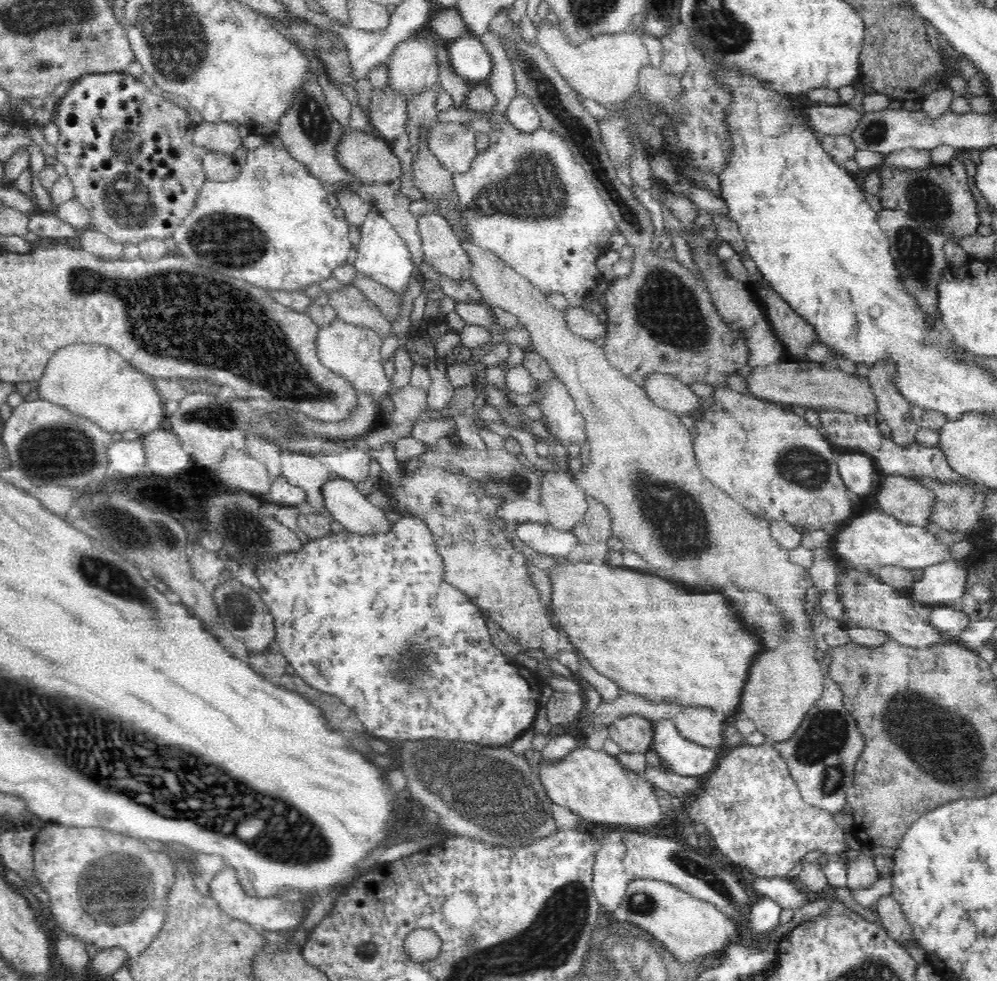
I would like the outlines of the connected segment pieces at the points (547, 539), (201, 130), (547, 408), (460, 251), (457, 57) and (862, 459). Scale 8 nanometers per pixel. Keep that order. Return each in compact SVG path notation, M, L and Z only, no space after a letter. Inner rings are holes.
M539 522L517 523L514 533L534 551L544 551L556 559L565 559L578 542L572 531L559 531L550 524Z
M206 122L195 125L193 144L215 153L231 155L242 146L238 127L229 122Z
M559 379L543 385L544 390L542 402L539 403L543 416L546 416L550 431L562 446L587 443L587 431L585 418L576 408L575 400L571 397L566 385Z
M431 211L417 219L426 262L442 276L470 279L473 262L463 247L461 235L454 231L446 216Z
M469 34L446 45L452 72L473 84L485 83L492 72L492 57L478 37Z
M844 454L837 459L837 466L840 477L846 485L846 488L859 497L867 496L873 493L875 465L870 457L860 454Z

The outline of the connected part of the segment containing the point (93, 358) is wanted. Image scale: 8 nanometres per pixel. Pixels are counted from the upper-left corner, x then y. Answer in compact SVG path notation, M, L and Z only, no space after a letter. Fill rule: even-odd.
M78 343L60 348L48 359L43 375L32 387L36 388L40 399L66 407L74 414L89 418L94 424L112 434L136 430L142 436L148 435L160 428L160 422L167 415L163 406L164 400L158 394L153 379L142 371L138 372L135 367L132 368L131 363L106 345Z

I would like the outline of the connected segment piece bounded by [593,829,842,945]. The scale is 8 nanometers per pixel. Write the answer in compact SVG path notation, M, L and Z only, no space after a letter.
M618 829L608 831L599 837L599 840L600 846L598 846L596 856L594 856L593 889L597 901L609 913L614 913L620 906L629 882L636 881L638 878L652 878L653 880L670 882L694 898L711 902L722 915L727 918L730 916L732 920L736 920L744 943L751 945L752 940L758 938L758 945L762 945L776 937L780 941L802 922L814 920L830 909L833 904L842 903L836 893L827 891L820 898L814 897L814 901L809 902L802 909L794 911L795 915L790 923L782 924L780 928L776 928L768 934L754 933L749 930L749 924L747 924L751 906L748 906L748 894L744 892L744 888L722 866L704 858L690 845L678 844L676 839L668 836L640 834L640 832L626 832Z

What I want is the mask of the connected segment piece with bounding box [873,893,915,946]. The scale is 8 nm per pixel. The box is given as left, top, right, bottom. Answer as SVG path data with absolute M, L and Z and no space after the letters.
M891 893L880 896L874 903L873 908L882 919L883 928L887 931L889 937L902 946L907 945L909 942L915 942L911 927L901 910L901 904Z

